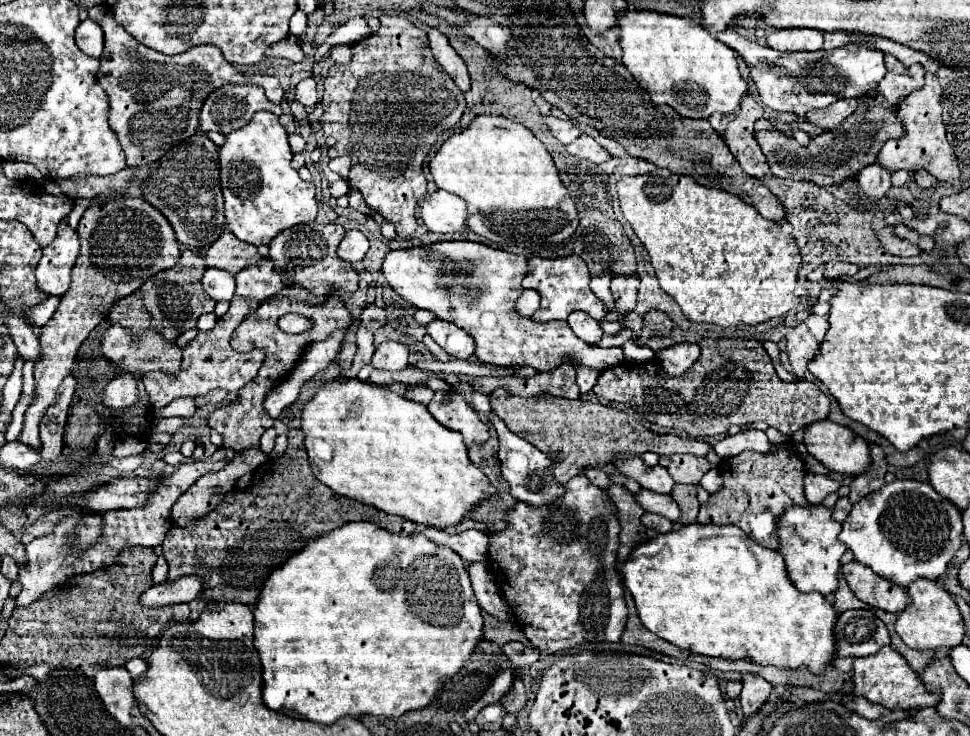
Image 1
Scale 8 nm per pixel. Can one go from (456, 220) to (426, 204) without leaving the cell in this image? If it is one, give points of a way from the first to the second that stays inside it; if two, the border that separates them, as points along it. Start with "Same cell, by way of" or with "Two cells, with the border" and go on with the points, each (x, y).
Same cell, by way of (440, 211)

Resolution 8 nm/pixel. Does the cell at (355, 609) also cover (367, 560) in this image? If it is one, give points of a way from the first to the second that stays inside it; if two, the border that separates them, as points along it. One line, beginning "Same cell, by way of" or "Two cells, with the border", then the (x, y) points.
Same cell, by way of (350, 597)

